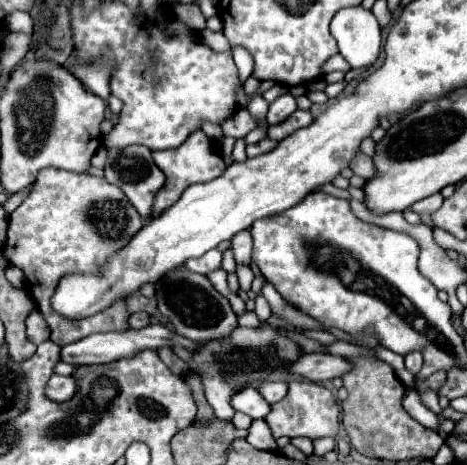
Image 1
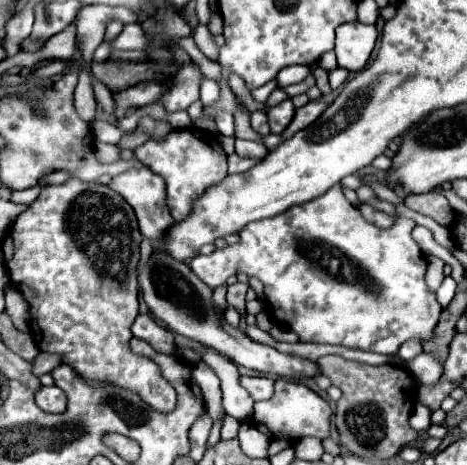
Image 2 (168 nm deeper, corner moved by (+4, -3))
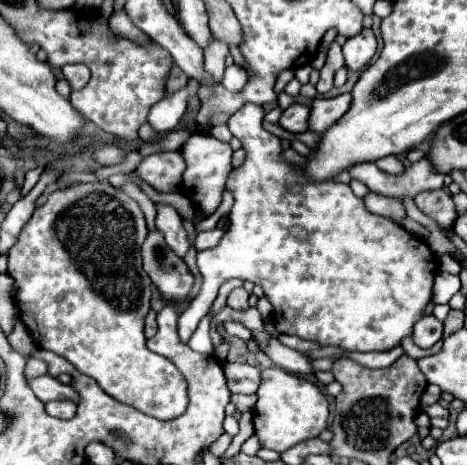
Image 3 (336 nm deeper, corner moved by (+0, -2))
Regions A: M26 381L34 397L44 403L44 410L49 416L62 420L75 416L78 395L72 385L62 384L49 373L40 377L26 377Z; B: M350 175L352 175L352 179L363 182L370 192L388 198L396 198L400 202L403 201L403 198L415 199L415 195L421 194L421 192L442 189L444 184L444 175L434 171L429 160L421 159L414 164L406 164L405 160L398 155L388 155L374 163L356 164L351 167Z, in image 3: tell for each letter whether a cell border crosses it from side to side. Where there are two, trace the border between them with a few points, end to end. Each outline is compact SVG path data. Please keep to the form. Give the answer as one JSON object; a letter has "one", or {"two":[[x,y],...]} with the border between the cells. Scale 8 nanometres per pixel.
{"A":{"two":[[44,403],[65,398],[76,404]]},"B":{"two":[[373,163],[389,173],[399,173],[406,164]]}}

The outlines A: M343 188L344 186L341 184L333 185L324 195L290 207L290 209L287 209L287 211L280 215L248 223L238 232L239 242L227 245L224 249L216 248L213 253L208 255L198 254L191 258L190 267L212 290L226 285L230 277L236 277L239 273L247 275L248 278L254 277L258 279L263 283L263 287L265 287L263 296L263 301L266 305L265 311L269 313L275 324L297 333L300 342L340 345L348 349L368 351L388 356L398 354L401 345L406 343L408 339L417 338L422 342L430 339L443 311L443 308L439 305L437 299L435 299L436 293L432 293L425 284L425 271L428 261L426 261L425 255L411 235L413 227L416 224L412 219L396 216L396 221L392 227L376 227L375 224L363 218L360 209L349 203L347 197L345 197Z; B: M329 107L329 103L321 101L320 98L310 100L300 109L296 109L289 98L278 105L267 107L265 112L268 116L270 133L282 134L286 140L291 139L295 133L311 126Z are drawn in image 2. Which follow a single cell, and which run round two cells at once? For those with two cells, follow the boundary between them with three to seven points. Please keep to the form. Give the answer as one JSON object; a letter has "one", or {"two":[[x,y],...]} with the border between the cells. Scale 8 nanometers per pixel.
{"A":"one","B":{"two":[[296,109],[293,118],[281,133]]}}

